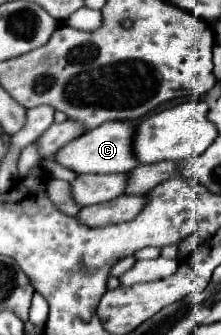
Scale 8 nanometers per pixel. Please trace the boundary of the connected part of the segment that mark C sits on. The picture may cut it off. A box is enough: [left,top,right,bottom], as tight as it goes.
[55,122,137,174]

